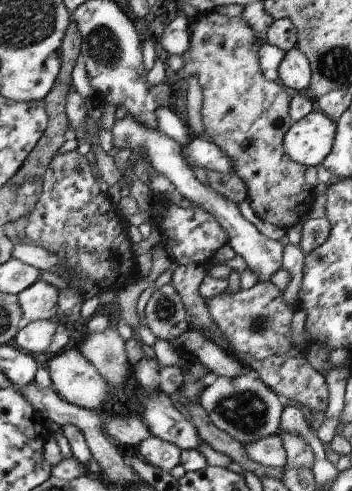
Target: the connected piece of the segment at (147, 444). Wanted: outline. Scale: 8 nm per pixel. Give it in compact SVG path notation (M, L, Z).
M154 435L143 440L138 446L138 454L155 467L170 472L181 459L181 448Z

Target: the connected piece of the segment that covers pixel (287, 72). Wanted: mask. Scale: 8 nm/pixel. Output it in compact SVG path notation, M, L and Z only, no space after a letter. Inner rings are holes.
M297 45L285 51L278 74L278 81L291 94L307 93L311 81L311 64Z

